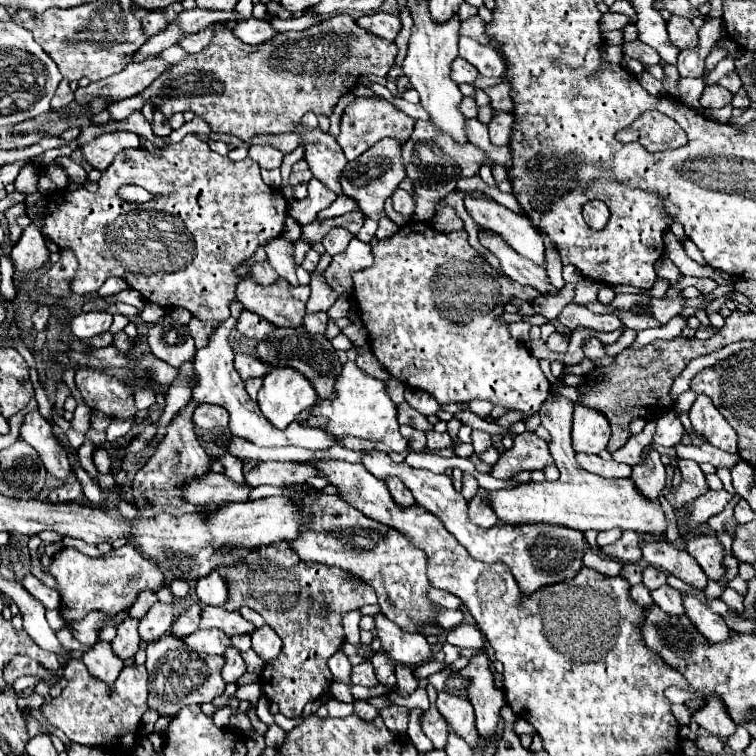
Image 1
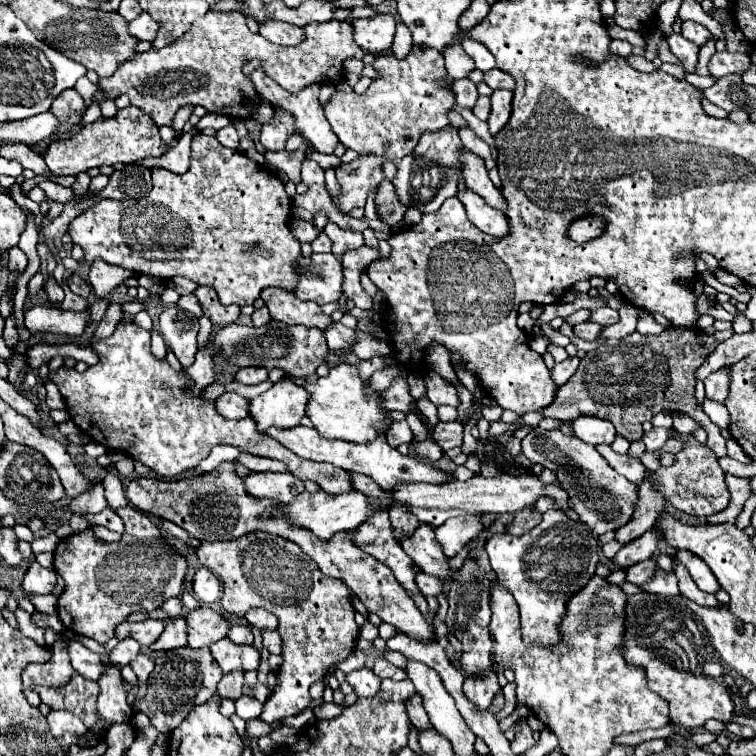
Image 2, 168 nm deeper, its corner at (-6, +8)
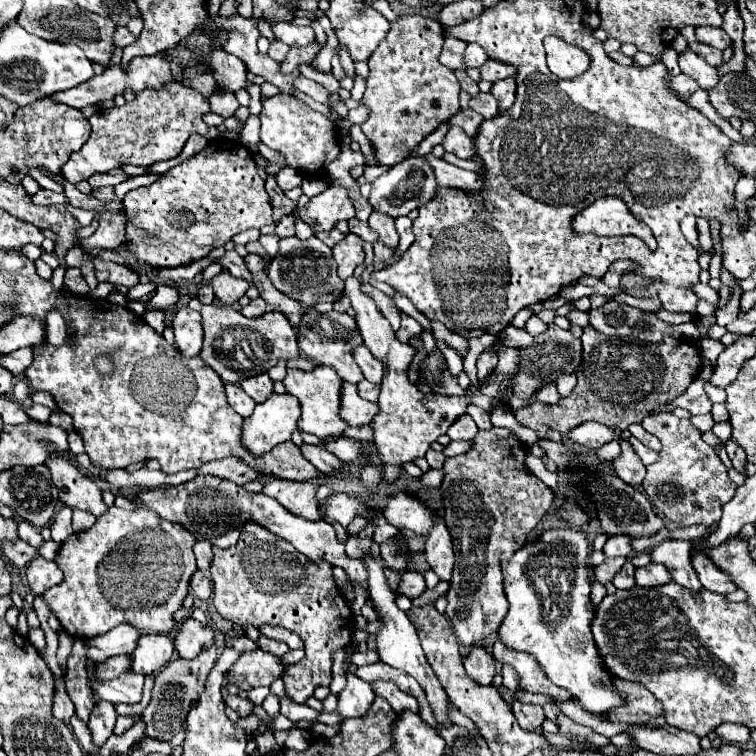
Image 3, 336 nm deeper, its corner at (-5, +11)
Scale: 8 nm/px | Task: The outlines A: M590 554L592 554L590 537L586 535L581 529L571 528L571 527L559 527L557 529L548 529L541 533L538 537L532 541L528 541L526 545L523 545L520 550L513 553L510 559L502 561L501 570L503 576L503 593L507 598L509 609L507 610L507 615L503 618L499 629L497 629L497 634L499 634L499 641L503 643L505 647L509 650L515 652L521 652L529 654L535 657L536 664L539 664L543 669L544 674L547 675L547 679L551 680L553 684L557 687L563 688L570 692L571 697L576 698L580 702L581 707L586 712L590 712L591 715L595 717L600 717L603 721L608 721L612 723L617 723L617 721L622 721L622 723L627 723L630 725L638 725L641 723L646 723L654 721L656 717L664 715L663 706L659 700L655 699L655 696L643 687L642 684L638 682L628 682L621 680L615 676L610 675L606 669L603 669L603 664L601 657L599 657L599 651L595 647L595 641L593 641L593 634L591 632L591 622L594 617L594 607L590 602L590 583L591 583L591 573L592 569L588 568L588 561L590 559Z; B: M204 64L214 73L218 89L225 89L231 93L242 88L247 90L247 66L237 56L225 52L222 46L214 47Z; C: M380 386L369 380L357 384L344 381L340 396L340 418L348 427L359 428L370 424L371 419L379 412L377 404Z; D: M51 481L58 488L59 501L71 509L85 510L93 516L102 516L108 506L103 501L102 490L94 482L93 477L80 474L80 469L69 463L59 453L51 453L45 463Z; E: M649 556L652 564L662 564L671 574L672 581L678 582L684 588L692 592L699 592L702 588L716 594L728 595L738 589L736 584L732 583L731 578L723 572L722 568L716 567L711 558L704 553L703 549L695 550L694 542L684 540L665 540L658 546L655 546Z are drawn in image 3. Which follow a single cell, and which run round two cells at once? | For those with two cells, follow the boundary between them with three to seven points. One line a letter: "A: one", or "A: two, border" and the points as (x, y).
A: two, border (612, 676), (613, 684), (625, 700), (607, 715), (600, 717)
B: one
C: two, border (357, 384), (357, 392), (363, 398), (376, 403)
D: one
E: two, border (695, 550), (691, 555), (691, 563), (702, 586)

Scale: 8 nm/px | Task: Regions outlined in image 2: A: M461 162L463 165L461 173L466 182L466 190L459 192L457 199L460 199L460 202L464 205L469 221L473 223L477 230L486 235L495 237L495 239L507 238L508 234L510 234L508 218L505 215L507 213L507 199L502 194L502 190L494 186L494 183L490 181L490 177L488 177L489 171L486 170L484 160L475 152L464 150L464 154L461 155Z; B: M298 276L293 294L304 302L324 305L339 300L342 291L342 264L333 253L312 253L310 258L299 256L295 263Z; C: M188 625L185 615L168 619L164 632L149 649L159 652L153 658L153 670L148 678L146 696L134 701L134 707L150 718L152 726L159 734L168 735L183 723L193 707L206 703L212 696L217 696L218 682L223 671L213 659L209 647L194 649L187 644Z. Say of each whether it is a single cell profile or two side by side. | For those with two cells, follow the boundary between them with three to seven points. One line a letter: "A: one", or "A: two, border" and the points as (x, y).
A: two, border (466, 190), (474, 191), (487, 204), (504, 214)
B: one
C: two, border (187, 644), (177, 646), (174, 649), (158, 651)

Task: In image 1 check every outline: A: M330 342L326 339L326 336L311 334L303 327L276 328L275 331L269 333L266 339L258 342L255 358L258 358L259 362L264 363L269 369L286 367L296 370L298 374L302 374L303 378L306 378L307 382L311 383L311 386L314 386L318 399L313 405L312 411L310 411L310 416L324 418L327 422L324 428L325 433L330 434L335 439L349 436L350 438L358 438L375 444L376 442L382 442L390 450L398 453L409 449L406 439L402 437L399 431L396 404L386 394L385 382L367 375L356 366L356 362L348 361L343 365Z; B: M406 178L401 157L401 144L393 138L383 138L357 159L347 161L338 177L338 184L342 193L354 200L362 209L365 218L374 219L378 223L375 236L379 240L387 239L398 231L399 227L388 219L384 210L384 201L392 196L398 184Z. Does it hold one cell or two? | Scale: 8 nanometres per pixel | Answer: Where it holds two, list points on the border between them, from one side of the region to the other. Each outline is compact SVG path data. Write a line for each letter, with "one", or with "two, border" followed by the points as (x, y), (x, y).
A: two, border (343, 365), (333, 382), (332, 396), (328, 399), (318, 398)
B: one

